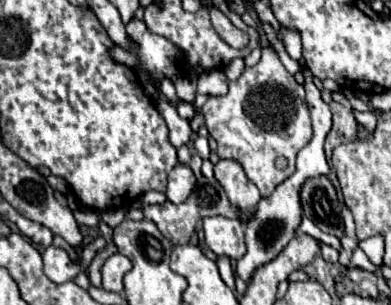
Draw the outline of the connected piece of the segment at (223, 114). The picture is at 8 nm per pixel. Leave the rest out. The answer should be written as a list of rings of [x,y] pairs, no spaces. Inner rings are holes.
[[[264,47],[262,59],[254,67],[246,69],[236,81],[228,81],[226,95],[210,97],[202,107],[202,115],[210,135],[218,143],[218,157],[238,161],[262,197],[272,195],[272,191],[292,175],[296,153],[312,139],[304,87],[284,69],[272,47]],[[276,157],[288,159],[284,171],[274,167]]]

